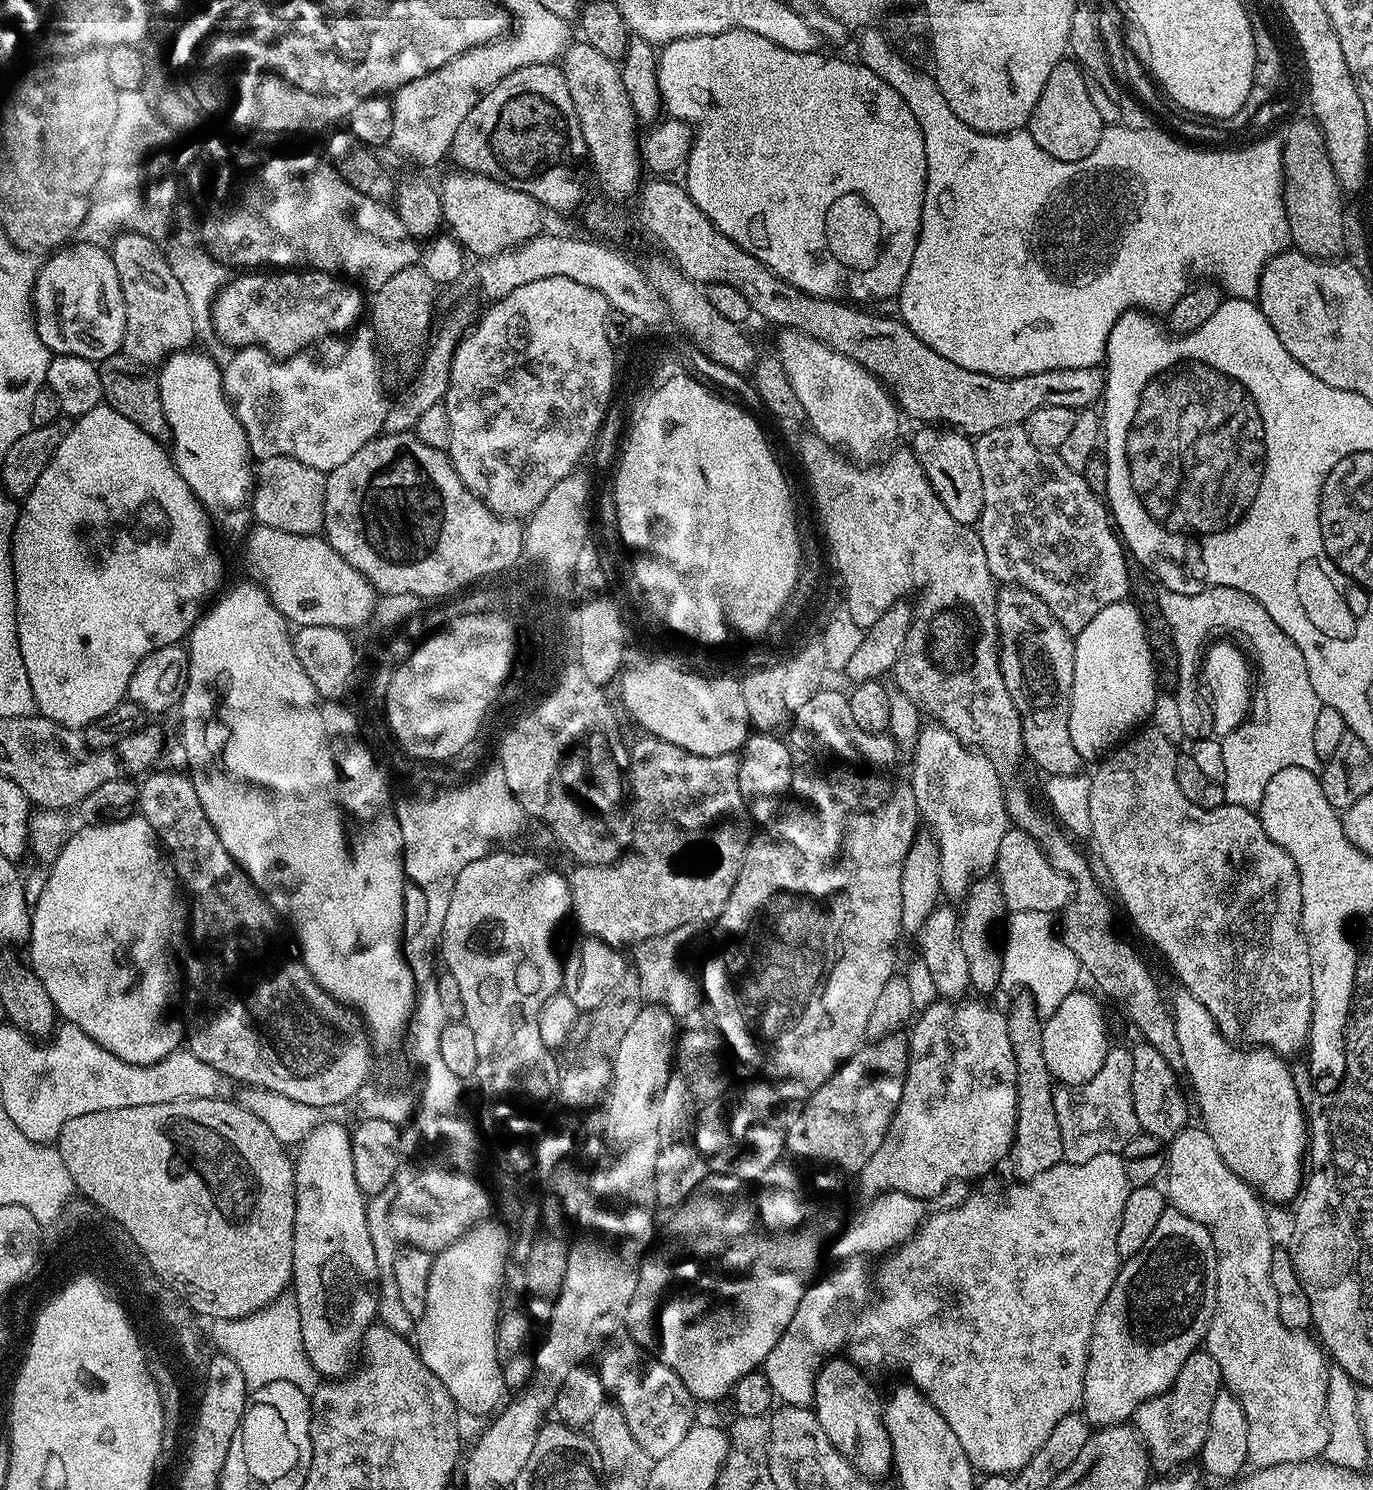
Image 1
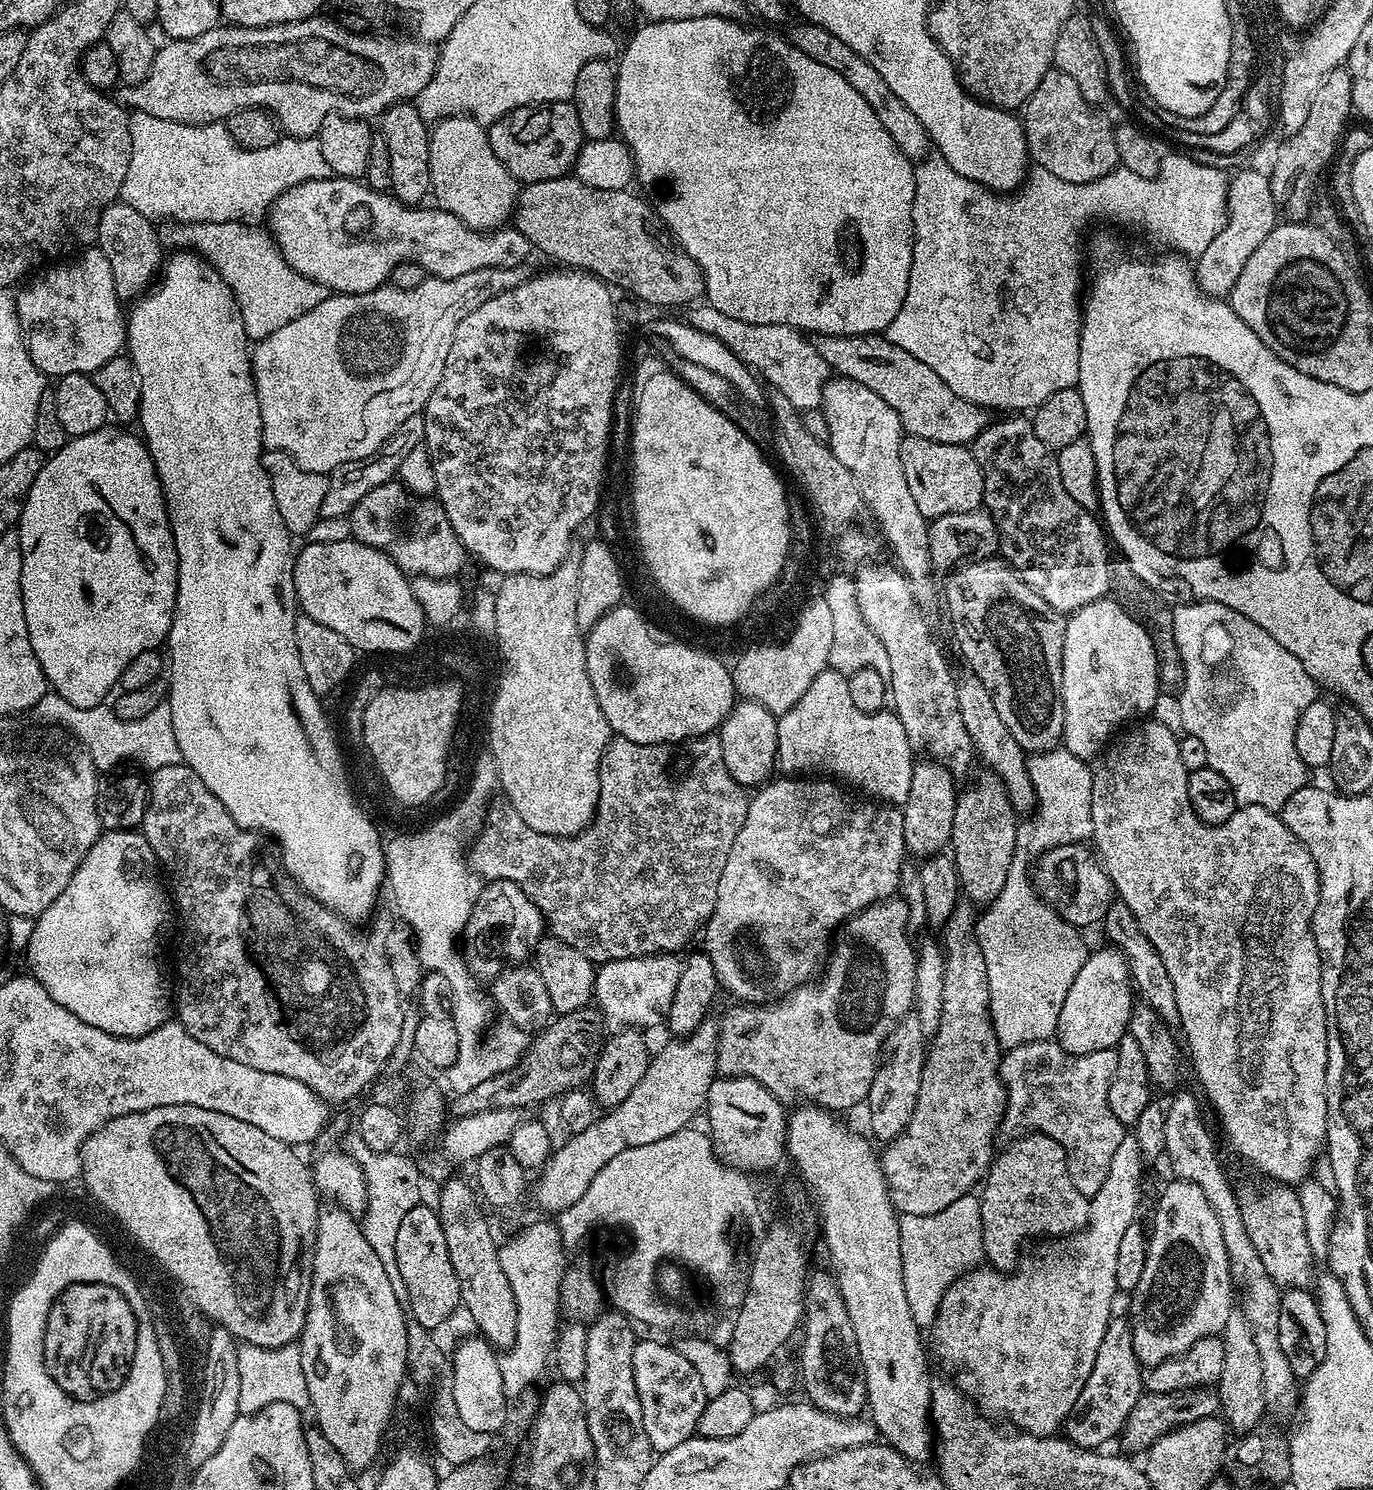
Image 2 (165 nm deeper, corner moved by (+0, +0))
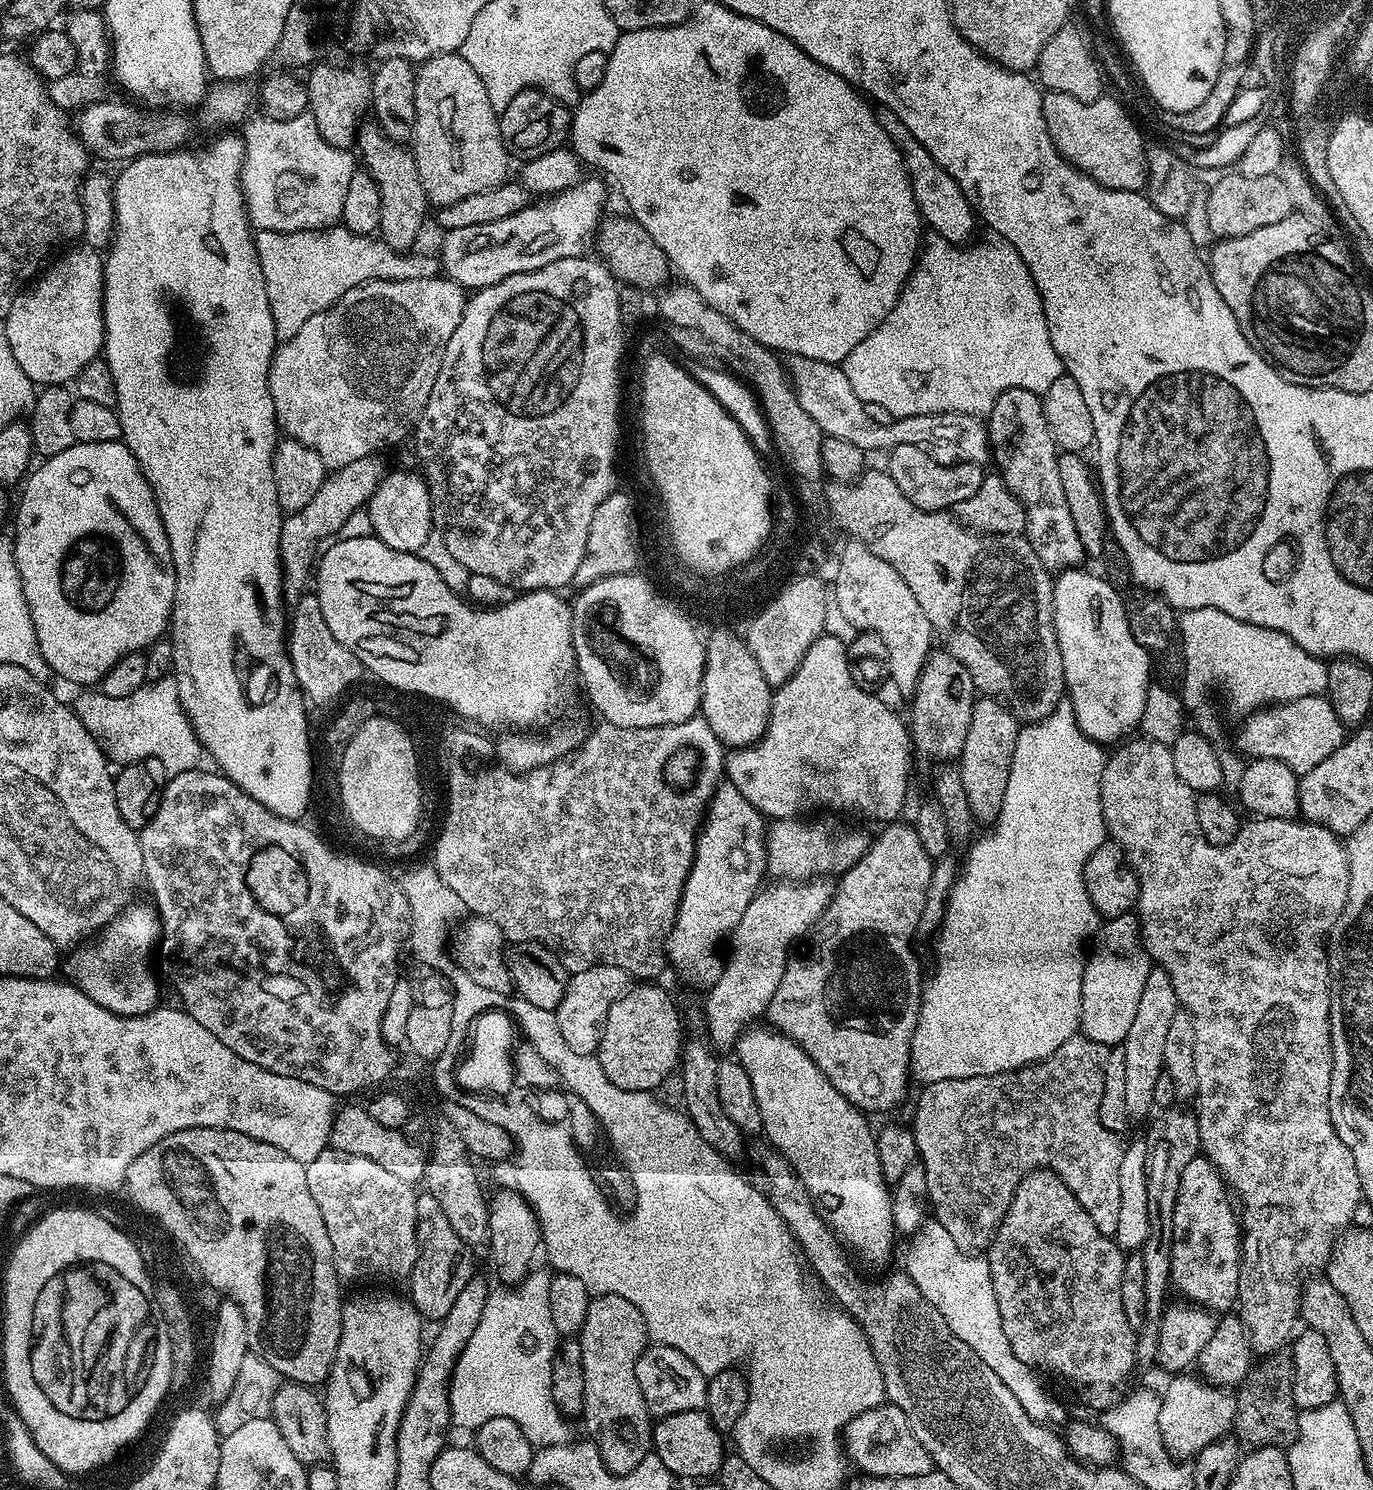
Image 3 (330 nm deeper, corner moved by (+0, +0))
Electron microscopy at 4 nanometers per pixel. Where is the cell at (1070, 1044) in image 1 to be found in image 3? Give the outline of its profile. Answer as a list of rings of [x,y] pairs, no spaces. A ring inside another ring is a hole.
[[[1132,912],[1111,917],[1095,933],[1095,940],[1096,949],[1091,949],[1084,965],[1080,1032],[1094,1042],[1120,1046],[1126,1034],[1130,1034],[1138,1001],[1146,987],[1146,974],[1150,974],[1154,961],[1148,957],[1140,938],[1140,918]]]

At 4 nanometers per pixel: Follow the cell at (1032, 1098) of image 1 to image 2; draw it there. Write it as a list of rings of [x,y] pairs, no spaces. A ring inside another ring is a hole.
[[[1025,1131],[1013,1140],[1016,1141],[1004,1153],[1001,1151],[993,1159],[992,1167],[989,1168],[988,1175],[982,1181],[984,1192],[979,1193],[984,1260],[997,1272],[1007,1273],[1017,1267],[1018,1261],[1021,1259],[1020,1247],[1023,1246],[1027,1236],[1067,1238],[1088,1225],[1090,1211],[1089,1197],[1078,1194],[1078,1186],[1074,1186],[1072,1181],[1066,1150],[1062,1150],[1062,1146],[1058,1142],[1054,1142],[1054,1138],[1041,1132]]]

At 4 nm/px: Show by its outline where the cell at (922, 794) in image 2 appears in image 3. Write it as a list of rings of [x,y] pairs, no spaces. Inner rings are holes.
[[[943,650],[929,652],[916,691],[910,697],[910,739],[915,755],[928,760],[944,760],[940,762],[955,761],[966,742],[966,730],[970,730],[970,714],[977,696],[970,670],[966,670],[958,658]]]

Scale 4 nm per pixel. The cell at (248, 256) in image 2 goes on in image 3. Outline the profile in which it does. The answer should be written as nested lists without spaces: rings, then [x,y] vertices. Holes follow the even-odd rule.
[[[342,226],[319,228],[318,230],[302,230],[301,232],[257,231],[254,236],[258,262],[262,266],[262,278],[266,278],[266,298],[270,300],[273,314],[274,330],[277,341],[283,342],[294,338],[298,330],[302,330],[314,314],[335,306],[338,298],[359,284],[369,284],[372,280],[421,280],[437,271],[435,259],[417,254],[396,252],[386,242],[372,236],[356,236]]]

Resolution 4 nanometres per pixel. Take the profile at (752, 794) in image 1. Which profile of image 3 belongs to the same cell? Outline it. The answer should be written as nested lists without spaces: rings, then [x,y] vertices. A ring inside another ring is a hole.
[[[720,632],[720,636],[714,637],[712,655],[704,658],[699,715],[703,716],[705,722],[710,726],[710,730],[714,730],[714,734],[720,739],[721,744],[729,749],[748,748],[764,737],[772,709],[773,691],[773,685],[768,684],[766,678],[762,678],[762,670],[758,667],[754,654],[748,655],[748,652],[744,652],[744,647],[741,643],[737,643],[735,636],[724,636],[724,632]]]

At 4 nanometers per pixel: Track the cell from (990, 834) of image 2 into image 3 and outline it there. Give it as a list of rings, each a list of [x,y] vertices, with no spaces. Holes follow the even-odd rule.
[[[980,698],[973,703],[970,730],[966,730],[966,742],[958,757],[962,787],[966,789],[966,802],[970,802],[973,821],[995,821],[1002,810],[1002,798],[1006,798],[1006,782],[1010,782],[1010,766],[1014,762],[1021,727],[1021,721],[1000,701]]]

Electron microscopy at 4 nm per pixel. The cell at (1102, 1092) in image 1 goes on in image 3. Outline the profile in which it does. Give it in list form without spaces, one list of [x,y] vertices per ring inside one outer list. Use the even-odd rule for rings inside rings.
[[[1077,1034],[1066,1038],[1066,1042],[1062,1042],[1062,1046],[1058,1046],[1058,1050],[1054,1050],[1054,1054],[1050,1054],[1037,1064],[1029,1064],[1026,1068],[1016,1068],[1012,1072],[979,1076],[978,1078],[946,1078],[942,1082],[923,1085],[924,1093],[917,1098],[916,1113],[913,1114],[912,1121],[910,1121],[912,1137],[916,1143],[916,1155],[918,1161],[925,1167],[926,1190],[930,1208],[931,1211],[936,1211],[933,1212],[934,1219],[942,1226],[946,1226],[950,1238],[954,1238],[954,1242],[958,1242],[958,1246],[963,1252],[980,1254],[987,1249],[992,1239],[996,1237],[998,1226],[1014,1198],[1014,1190],[1018,1190],[1024,1176],[1035,1172],[1037,1168],[1048,1168],[1054,1174],[1058,1174],[1058,1178],[1062,1178],[1062,1182],[1066,1182],[1068,1189],[1078,1198],[1078,1202],[1086,1210],[1086,1214],[1090,1214],[1094,1226],[1098,1226],[1098,1230],[1102,1230],[1102,1234],[1115,1237],[1118,1226],[1118,1174],[1122,1167],[1125,1145],[1120,1144],[1121,1137],[1115,1132],[1106,1130],[1106,1126],[1102,1126],[1102,1118],[1098,1118],[1098,1102],[1102,1102],[1102,1078],[1106,1070],[1108,1050],[1109,1045],[1094,1042],[1089,1036]]]

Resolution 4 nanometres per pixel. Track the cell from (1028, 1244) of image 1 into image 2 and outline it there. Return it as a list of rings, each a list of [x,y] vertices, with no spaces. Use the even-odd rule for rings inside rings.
[[[1125,1134],[1122,1142],[1118,1145],[1117,1152],[1114,1153],[1114,1158],[1110,1158],[1108,1177],[1106,1182],[1102,1182],[1102,1190],[1098,1190],[1098,1194],[1091,1197],[1088,1225],[1085,1228],[1081,1228],[1079,1232],[1061,1239],[1059,1242],[1049,1243],[1052,1245],[1041,1256],[1036,1256],[1033,1260],[1028,1261],[1025,1259],[1019,1267],[1009,1273],[997,1272],[991,1266],[977,1266],[971,1272],[959,1276],[948,1287],[936,1311],[936,1320],[930,1327],[930,1333],[932,1333],[930,1348],[934,1356],[934,1351],[936,1351],[937,1358],[946,1367],[961,1372],[968,1379],[967,1391],[974,1397],[981,1412],[992,1418],[1005,1416],[1006,1419],[1016,1423],[1013,1425],[1017,1429],[1028,1432],[1031,1436],[1051,1436],[1063,1429],[1065,1420],[1074,1410],[1074,1402],[1078,1402],[1078,1394],[1082,1394],[1082,1386],[1086,1386],[1086,1378],[1090,1378],[1090,1370],[1094,1370],[1094,1358],[1098,1358],[1098,1346],[1102,1346],[1102,1337],[1106,1334],[1108,1323],[1114,1318],[1112,1299],[1118,1296],[1114,1278],[1116,1263],[1118,1263],[1118,1242],[1124,1237],[1127,1228],[1131,1224],[1137,1223],[1136,1211],[1140,1208],[1140,1179],[1144,1176],[1144,1168],[1146,1168],[1146,1161],[1142,1158],[1138,1138],[1134,1134]]]

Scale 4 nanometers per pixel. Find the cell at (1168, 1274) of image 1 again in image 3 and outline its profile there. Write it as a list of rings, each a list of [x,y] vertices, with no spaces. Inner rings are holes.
[[[1202,1154],[1194,1157],[1186,1170],[1182,1170],[1182,1182],[1178,1186],[1178,1202],[1174,1206],[1174,1250],[1170,1258],[1172,1267],[1171,1287],[1181,1292],[1185,1301],[1206,1308],[1213,1314],[1224,1314],[1237,1303],[1238,1274],[1240,1273],[1240,1238],[1242,1225],[1234,1207],[1230,1189],[1224,1183],[1219,1170]]]

